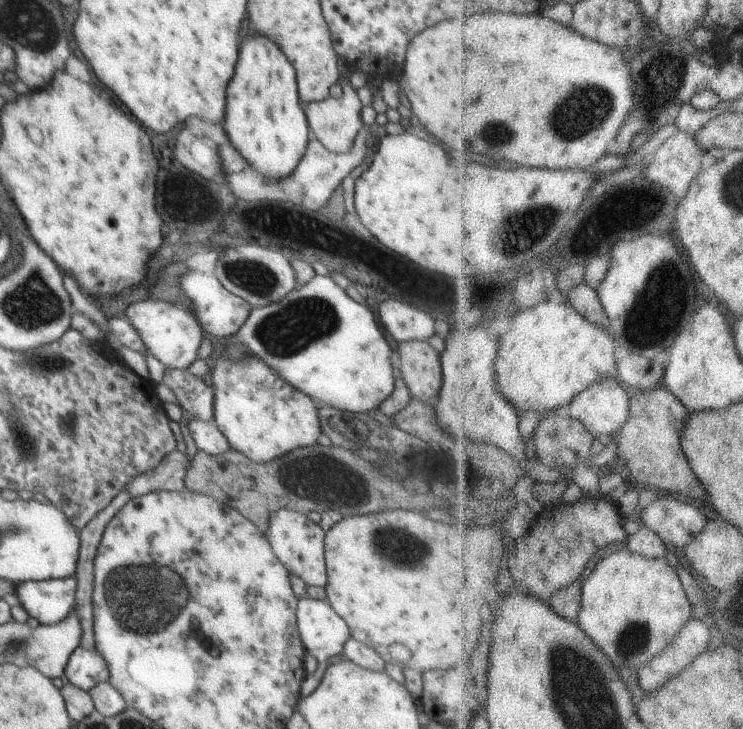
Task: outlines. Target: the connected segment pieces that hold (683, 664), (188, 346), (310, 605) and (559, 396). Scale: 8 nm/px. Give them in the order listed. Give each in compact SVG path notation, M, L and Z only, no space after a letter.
M692 617L683 628L680 636L664 654L657 656L650 664L642 667L640 680L644 690L658 692L668 682L678 678L684 670L696 662L712 644L712 628L704 622Z
M148 299L130 304L124 314L142 338L146 353L157 358L167 368L186 371L188 366L198 360L198 348L206 334L189 307L162 299Z
M308 596L297 599L298 630L306 650L318 662L328 662L332 656L343 653L351 634L346 621L330 606Z
M548 300L520 314L516 320L509 320L506 328L508 328L508 334L506 330L502 333L500 340L502 348L496 360L498 384L504 396L516 406L516 410L519 410L521 417L533 410L554 413L566 404L571 405L577 396L588 390L596 381L618 375L617 361L621 355L617 355L616 352L622 348L618 348L616 338L604 326L598 326L590 322L586 316L582 316L570 302Z

